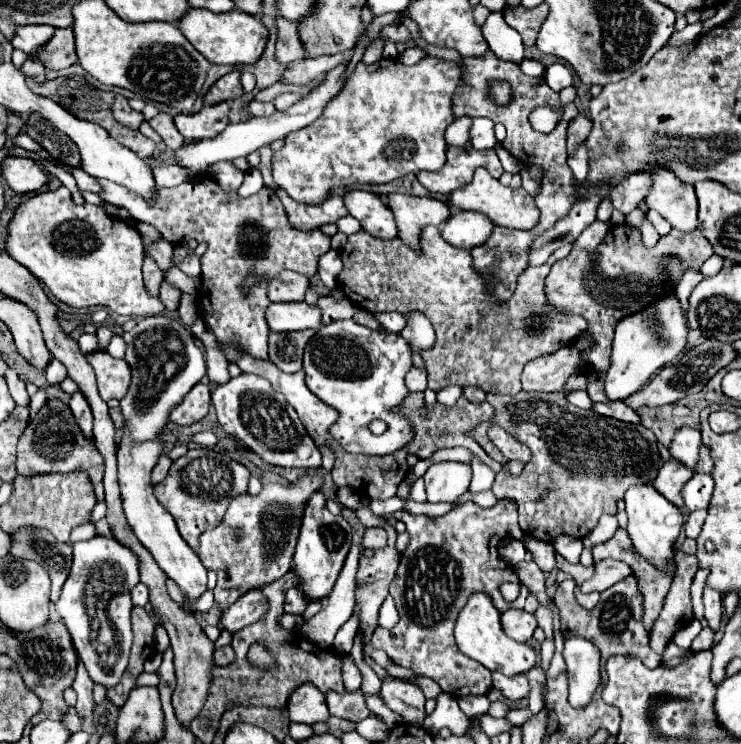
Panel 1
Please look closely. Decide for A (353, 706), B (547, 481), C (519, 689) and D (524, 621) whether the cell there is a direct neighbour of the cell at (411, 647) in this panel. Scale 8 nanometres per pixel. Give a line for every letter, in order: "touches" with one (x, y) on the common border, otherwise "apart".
A: apart
B: touches (517, 514)
C: touches (491, 678)
D: touches (512, 608)

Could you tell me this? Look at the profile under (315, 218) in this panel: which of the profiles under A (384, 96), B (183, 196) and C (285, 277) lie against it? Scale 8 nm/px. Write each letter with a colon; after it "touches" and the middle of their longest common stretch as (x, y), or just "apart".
A: touches (303, 202)
B: touches (288, 218)
C: apart

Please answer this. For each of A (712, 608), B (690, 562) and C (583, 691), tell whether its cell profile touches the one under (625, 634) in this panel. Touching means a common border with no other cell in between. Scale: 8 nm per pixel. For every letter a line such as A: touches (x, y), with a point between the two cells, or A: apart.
A: apart
B: touches (650, 646)
C: touches (589, 640)

